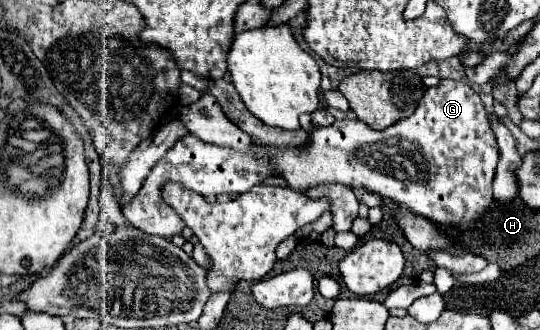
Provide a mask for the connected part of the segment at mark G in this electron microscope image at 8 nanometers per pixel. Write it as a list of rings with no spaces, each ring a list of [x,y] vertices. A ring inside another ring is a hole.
[[[442,79],[436,87],[428,87],[426,95],[418,109],[382,131],[370,129],[362,121],[334,121],[330,127],[312,127],[310,119],[304,117],[304,129],[308,133],[308,141],[302,147],[270,147],[262,143],[252,143],[250,151],[238,153],[230,147],[210,145],[194,135],[182,137],[150,171],[146,181],[142,183],[134,201],[126,203],[122,209],[124,217],[144,233],[150,235],[180,235],[184,229],[184,221],[176,217],[174,207],[162,199],[162,187],[168,181],[186,185],[186,189],[204,195],[218,195],[218,193],[246,193],[250,187],[260,185],[268,177],[282,177],[290,189],[298,193],[306,193],[312,187],[326,185],[326,183],[340,183],[352,189],[362,189],[368,193],[376,193],[380,197],[394,199],[398,205],[412,209],[414,213],[434,219],[438,223],[452,223],[458,227],[472,227],[490,207],[492,201],[492,179],[496,167],[496,139],[490,131],[490,121],[486,117],[486,109],[478,97],[478,93],[460,81]]]

